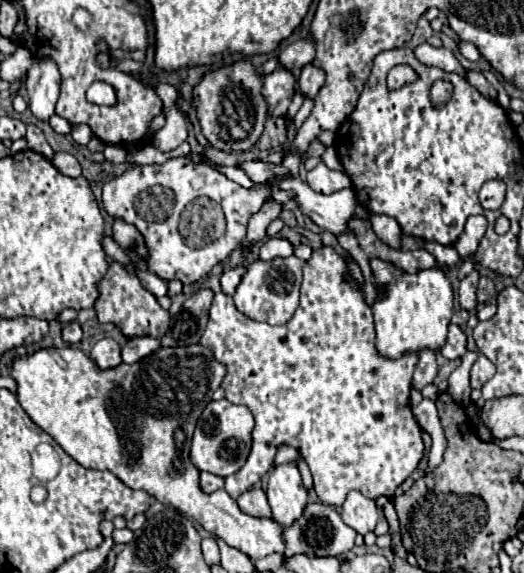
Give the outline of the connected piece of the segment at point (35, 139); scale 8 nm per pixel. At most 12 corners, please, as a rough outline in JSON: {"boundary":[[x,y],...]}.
{"boundary":[[26,126],[28,148],[48,160],[54,150],[38,126]]}

